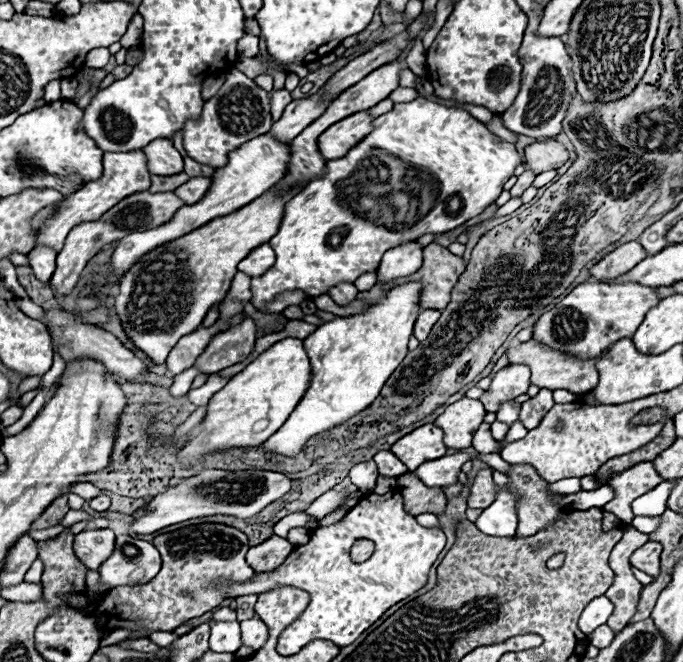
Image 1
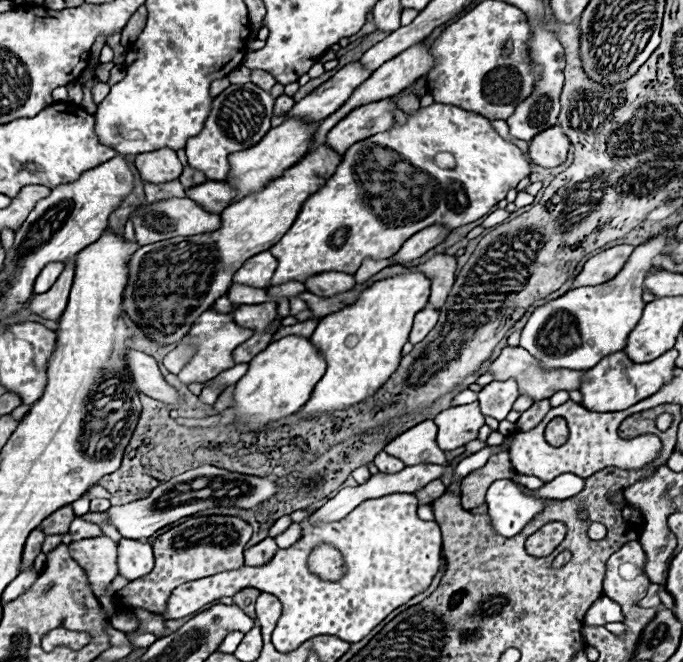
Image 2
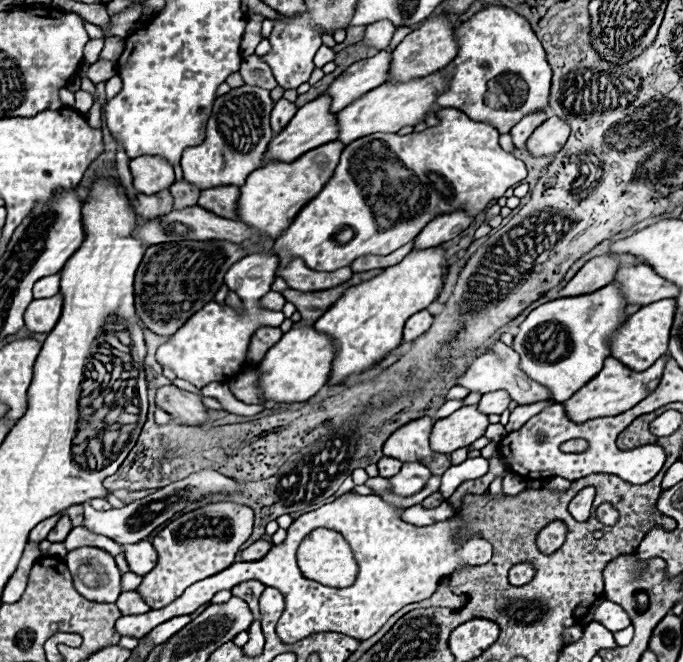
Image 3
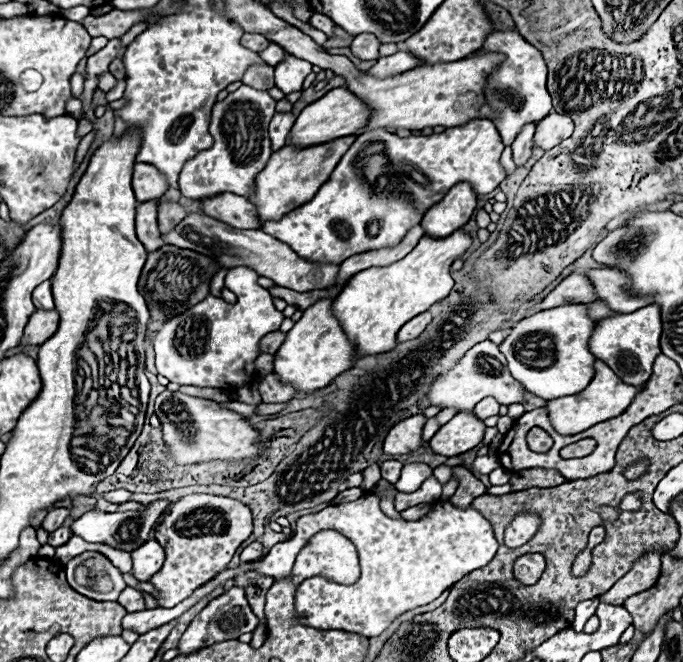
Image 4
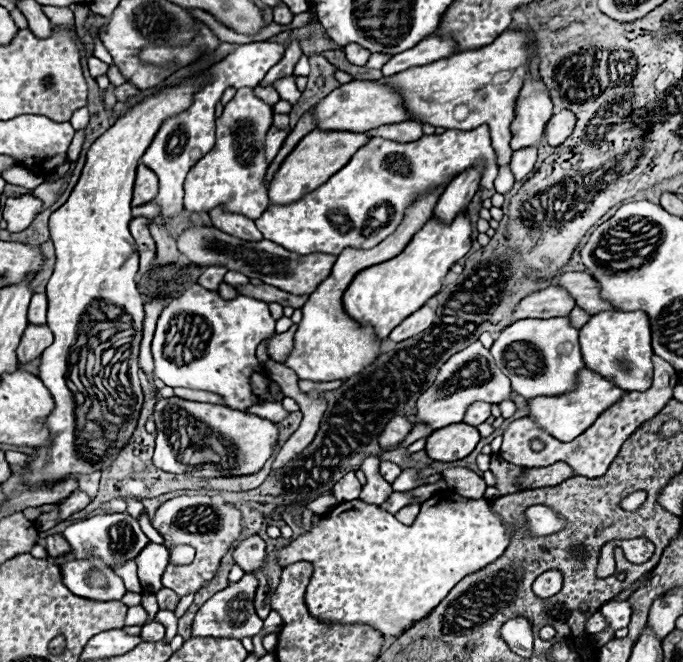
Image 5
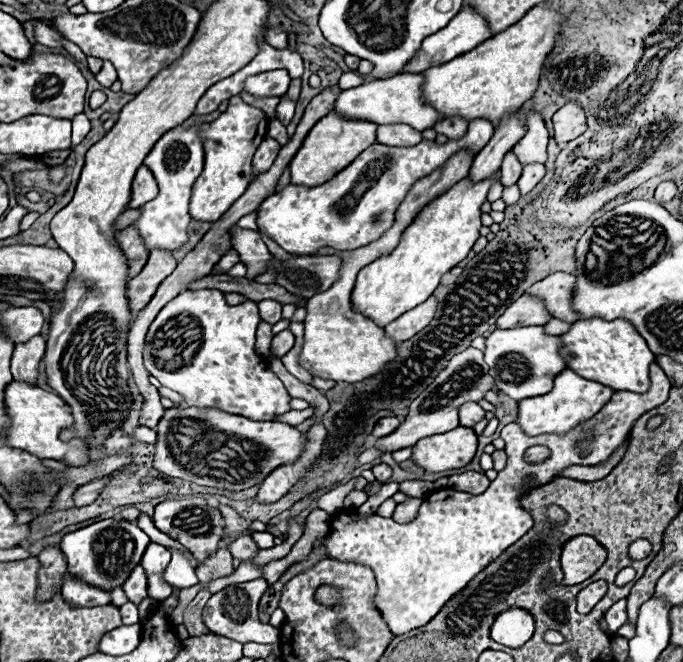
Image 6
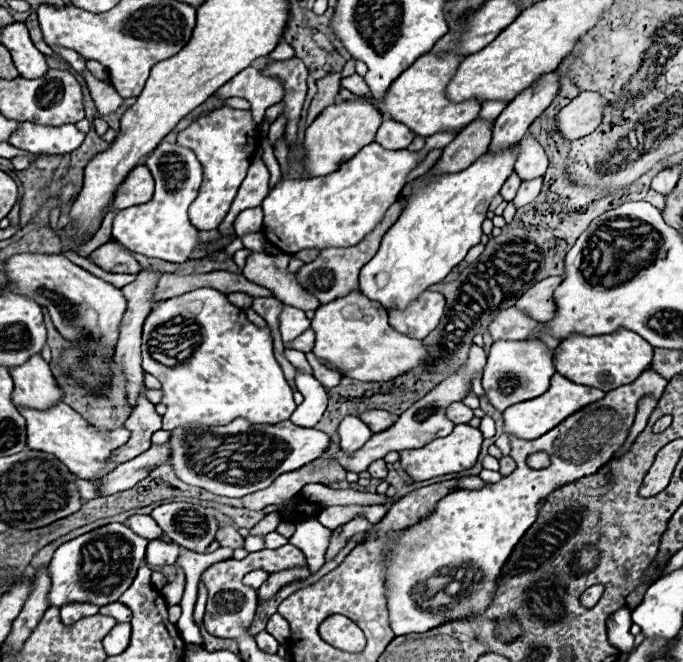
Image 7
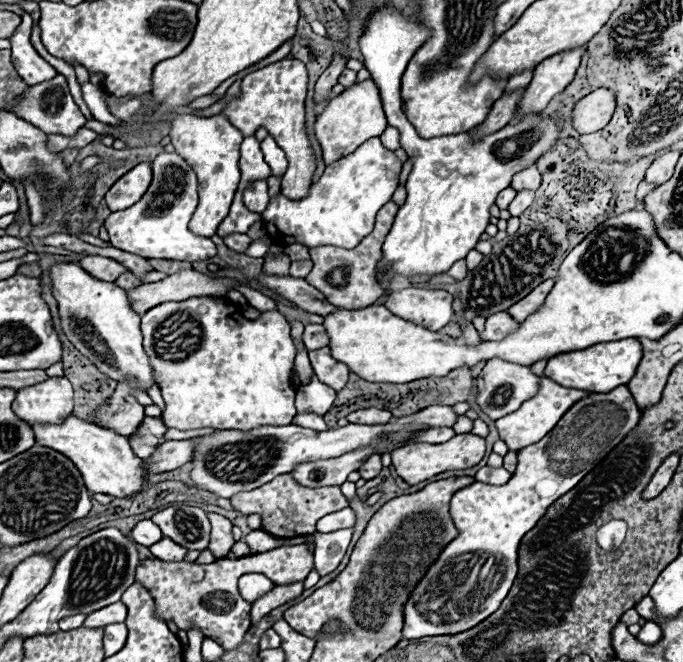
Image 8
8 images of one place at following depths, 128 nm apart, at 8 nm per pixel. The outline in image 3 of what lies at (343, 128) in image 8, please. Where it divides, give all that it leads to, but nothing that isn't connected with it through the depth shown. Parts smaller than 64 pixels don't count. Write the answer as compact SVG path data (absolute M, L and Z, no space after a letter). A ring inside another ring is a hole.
M336 140L332 144L324 144L320 148L314 148L312 152L306 152L304 156L300 156L300 160L268 162L266 166L252 172L246 178L246 184L240 188L238 220L270 238L276 238L284 228L288 228L288 224L296 218L302 206L306 206L332 178L342 150L344 144Z

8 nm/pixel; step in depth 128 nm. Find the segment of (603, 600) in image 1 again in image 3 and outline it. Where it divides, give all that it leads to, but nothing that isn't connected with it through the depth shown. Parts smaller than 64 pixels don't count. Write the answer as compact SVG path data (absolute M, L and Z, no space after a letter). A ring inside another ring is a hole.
M604 600L598 608L596 608L596 614L594 614L594 620L602 622L612 634L618 632L618 630L624 630L626 626L630 626L630 616L614 602L610 600Z

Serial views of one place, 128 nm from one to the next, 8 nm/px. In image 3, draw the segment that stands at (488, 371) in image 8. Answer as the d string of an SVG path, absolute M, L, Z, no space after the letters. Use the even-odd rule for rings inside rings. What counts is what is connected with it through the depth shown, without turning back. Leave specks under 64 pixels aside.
M614 284L594 294L558 298L534 308L520 324L512 342L512 348L520 356L520 370L546 386L556 402L564 402L600 372L602 362L610 356L606 340L628 318L624 308L626 302Z

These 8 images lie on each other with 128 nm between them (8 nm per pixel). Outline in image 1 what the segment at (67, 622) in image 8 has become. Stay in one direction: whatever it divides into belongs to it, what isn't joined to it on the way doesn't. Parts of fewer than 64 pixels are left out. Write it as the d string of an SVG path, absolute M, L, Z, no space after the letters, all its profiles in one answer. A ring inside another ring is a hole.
M110 528L84 530L74 536L74 552L88 570L98 572L104 560L114 552L114 532Z

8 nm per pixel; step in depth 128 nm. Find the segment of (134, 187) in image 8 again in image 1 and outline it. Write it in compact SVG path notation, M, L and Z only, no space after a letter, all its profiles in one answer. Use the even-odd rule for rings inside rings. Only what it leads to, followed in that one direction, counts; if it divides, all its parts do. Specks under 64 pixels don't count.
M160 138L144 148L148 172L156 176L174 176L176 172L182 172L184 162L178 150L172 146L172 140Z

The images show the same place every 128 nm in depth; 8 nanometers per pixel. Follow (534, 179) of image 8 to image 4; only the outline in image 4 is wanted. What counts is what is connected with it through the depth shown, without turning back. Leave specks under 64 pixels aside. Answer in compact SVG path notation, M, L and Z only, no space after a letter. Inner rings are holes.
M514 30L514 32L492 32L486 38L484 46L474 54L480 54L480 52L502 52L502 54L506 54L502 68L498 68L488 78L488 88L484 92L488 96L488 104L492 104L492 108L500 108L500 120L496 120L496 128L502 136L504 146L512 146L512 142L520 134L522 126L532 124L532 122L534 124L540 122L552 110L550 94L546 90L546 64L544 64L540 52L532 44L528 44L518 34L518 30ZM506 90L508 90L510 98L506 98Z

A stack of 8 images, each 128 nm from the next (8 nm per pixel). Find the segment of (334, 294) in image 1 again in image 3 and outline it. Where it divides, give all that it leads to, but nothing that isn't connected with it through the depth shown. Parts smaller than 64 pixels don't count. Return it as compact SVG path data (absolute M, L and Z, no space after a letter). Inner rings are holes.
M292 258L286 268L276 268L276 276L284 278L288 288L300 290L300 292L312 292L312 290L328 290L332 286L338 286L346 282L352 276L350 268L338 268L336 272L312 272L310 268L304 268L302 260Z

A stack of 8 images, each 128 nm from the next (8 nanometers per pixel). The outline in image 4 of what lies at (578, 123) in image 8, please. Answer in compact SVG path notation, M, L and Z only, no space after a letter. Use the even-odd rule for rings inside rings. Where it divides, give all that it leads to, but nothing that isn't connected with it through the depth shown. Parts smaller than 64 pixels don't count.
M550 112L544 120L536 124L536 134L534 134L534 146L540 146L544 150L554 148L562 140L566 140L572 134L574 122L566 114Z

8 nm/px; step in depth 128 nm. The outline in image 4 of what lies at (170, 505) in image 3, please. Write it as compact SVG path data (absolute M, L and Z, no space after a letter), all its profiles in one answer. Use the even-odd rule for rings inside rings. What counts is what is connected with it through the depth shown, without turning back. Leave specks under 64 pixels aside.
M158 500L152 506L148 506L142 512L86 512L84 516L80 516L78 520L74 520L70 524L70 530L74 536L84 538L86 542L94 542L94 544L108 544L116 550L124 550L124 552L132 552L136 548L140 548L146 542L146 536L152 532L152 528L156 526L160 514L168 508L168 500Z

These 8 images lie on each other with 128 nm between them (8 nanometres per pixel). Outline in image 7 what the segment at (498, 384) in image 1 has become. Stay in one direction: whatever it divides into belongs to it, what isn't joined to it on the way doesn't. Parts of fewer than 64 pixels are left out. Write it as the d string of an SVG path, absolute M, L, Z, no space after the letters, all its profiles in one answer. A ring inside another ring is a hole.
M454 402L446 408L446 418L452 420L454 424L466 424L468 420L472 420L472 410L468 406L464 406L462 402Z

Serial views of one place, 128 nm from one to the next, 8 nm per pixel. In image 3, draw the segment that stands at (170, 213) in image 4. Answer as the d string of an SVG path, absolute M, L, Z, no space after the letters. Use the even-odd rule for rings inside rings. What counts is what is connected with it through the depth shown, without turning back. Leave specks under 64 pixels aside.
M180 180L180 182L174 182L170 186L170 194L172 194L172 200L174 200L172 210L182 210L182 208L188 208L188 206L196 206L200 190L196 186Z

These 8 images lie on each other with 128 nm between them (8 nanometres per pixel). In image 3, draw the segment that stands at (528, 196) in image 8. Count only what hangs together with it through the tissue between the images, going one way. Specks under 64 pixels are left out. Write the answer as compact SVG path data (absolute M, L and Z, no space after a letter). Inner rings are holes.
M534 112L532 116L524 116L524 120L520 120L520 122L510 130L512 140L514 140L514 146L516 146L516 148L524 148L528 136L530 136L546 118L548 118L546 112Z

